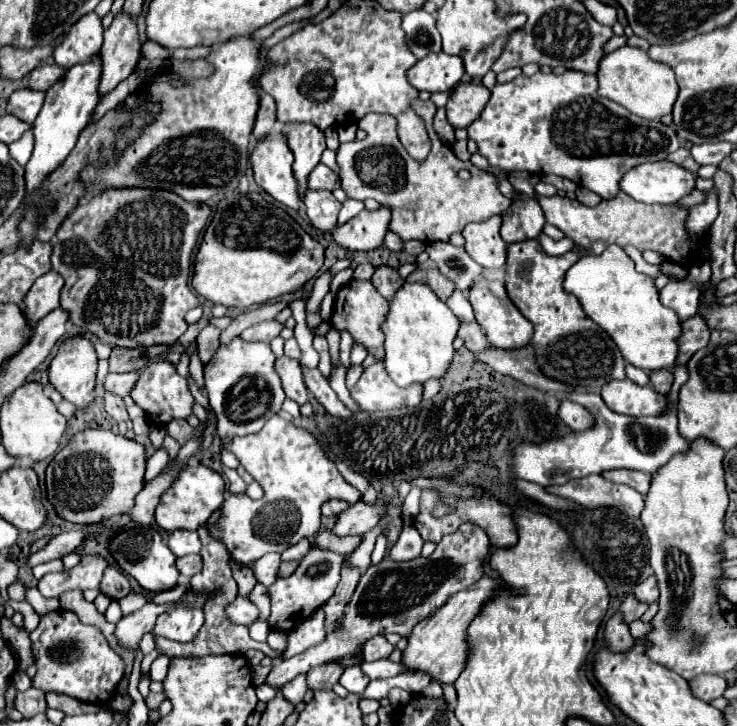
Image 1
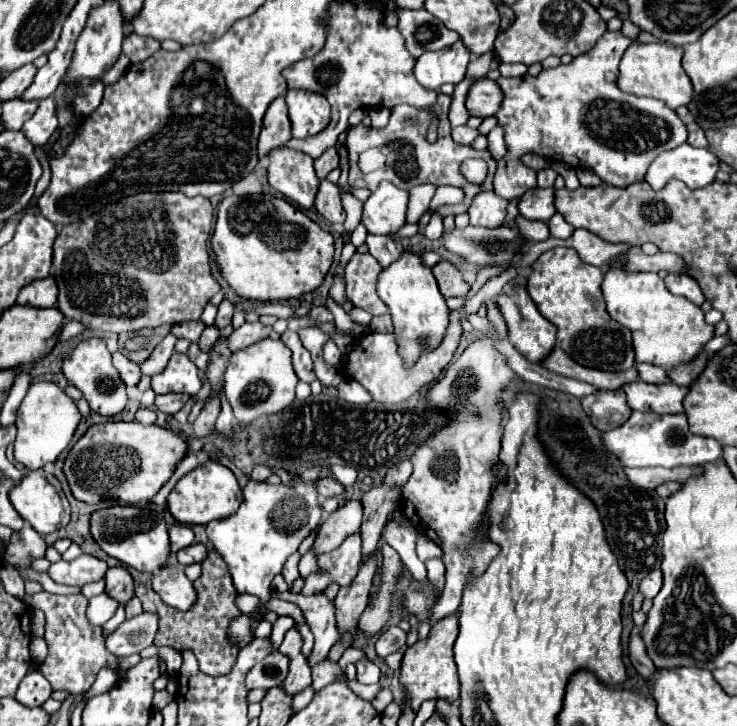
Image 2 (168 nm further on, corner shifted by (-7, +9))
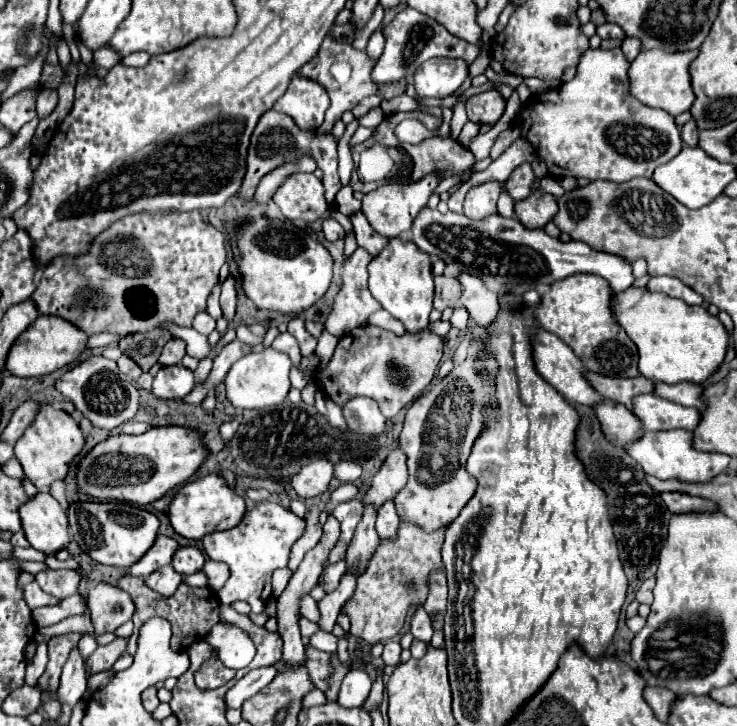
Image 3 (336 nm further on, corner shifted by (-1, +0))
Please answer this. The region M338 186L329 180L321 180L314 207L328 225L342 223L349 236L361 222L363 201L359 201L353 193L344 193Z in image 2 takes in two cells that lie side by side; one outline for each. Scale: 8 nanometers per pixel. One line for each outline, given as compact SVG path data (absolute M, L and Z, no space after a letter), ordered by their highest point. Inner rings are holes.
M326 179L321 180L315 199L315 209L320 213L328 225L345 223L346 212L343 209L339 185Z
M340 190L341 203L344 211L346 212L346 219L344 225L346 235L354 232L354 228L361 222L363 212L363 201L359 201L353 193L344 193Z

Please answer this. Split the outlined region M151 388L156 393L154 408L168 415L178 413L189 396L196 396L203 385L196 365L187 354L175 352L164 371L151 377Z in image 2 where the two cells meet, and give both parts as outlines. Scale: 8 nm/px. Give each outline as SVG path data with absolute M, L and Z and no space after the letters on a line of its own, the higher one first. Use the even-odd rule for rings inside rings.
M175 352L164 371L151 377L151 388L157 395L189 394L196 396L203 385L196 365L187 354Z
M156 394L154 408L173 416L184 407L188 399L189 394Z

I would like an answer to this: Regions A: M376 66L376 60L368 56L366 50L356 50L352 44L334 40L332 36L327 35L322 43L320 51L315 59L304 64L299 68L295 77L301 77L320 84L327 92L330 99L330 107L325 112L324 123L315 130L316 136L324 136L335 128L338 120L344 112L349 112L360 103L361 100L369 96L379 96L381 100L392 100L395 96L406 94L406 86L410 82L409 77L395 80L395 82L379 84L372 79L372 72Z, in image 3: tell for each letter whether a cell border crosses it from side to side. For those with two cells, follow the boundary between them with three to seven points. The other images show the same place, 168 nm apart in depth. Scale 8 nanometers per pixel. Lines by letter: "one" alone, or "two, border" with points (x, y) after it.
A: one

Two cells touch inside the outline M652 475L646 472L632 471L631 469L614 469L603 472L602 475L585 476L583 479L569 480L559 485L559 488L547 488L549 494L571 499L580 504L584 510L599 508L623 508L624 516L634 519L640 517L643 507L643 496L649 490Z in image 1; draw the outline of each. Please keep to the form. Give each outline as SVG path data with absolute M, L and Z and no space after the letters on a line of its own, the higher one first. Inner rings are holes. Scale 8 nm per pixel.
M614 469L602 473L603 478L614 484L624 484L646 495L649 490L652 475L646 472L632 471L631 469Z
M603 475L585 476L583 479L569 480L559 488L547 488L549 494L571 499L584 510L599 508L623 508L624 516L640 517L643 495L624 484L614 484Z

